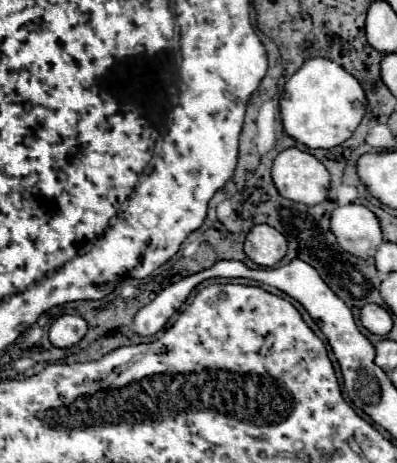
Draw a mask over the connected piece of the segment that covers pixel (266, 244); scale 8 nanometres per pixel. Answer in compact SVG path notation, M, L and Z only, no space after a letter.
M259 224L259 226L253 226L253 230L247 234L243 252L257 266L271 268L285 256L287 240L275 228L267 226L267 224Z

